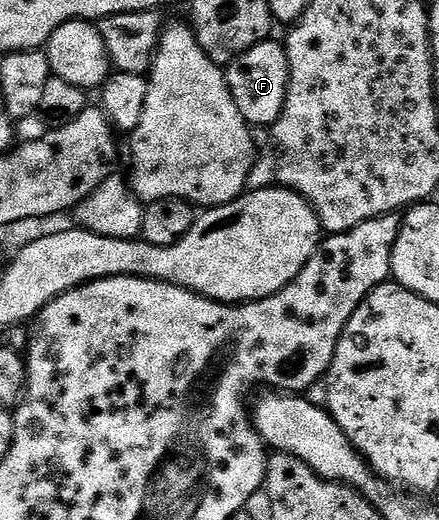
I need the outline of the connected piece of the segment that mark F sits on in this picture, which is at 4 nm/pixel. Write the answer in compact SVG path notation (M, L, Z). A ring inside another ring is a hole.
M276 38L262 41L227 65L226 75L234 102L238 102L238 110L242 110L249 125L275 124L282 114L288 93L288 59L283 43L279 39L276 41Z

